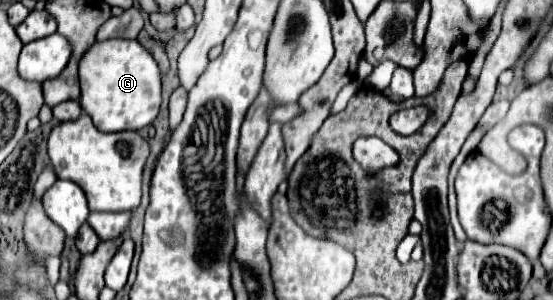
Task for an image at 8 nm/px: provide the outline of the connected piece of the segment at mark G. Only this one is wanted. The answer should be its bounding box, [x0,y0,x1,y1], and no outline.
[79,40,161,132]

